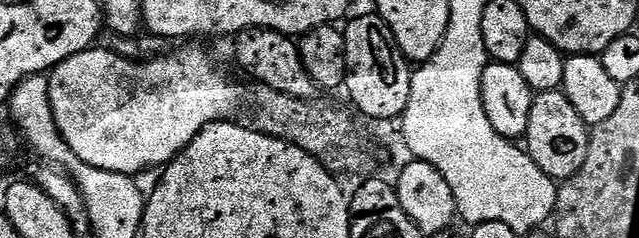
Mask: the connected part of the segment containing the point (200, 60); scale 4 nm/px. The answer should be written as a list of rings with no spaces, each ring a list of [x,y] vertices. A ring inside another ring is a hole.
[[[186,43],[183,44],[186,45],[183,49],[175,48],[162,56],[151,56],[149,59],[141,61],[130,61],[128,58],[122,58],[101,47],[91,47],[84,50],[83,53],[77,53],[64,59],[64,63],[51,69],[48,74],[50,102],[56,119],[56,127],[60,131],[60,135],[64,135],[68,147],[72,147],[72,151],[76,151],[76,155],[80,155],[80,159],[84,159],[84,163],[88,163],[92,167],[100,167],[109,173],[139,175],[138,173],[144,172],[145,169],[154,169],[157,165],[159,167],[169,165],[179,153],[184,151],[184,147],[188,147],[188,143],[192,143],[192,139],[196,139],[196,135],[200,135],[200,131],[204,131],[204,127],[208,127],[214,121],[229,121],[237,118],[239,116],[237,113],[242,109],[241,87],[236,82],[230,81],[229,75],[221,69],[223,66],[209,52],[206,54],[200,46],[194,44],[198,43]]]

